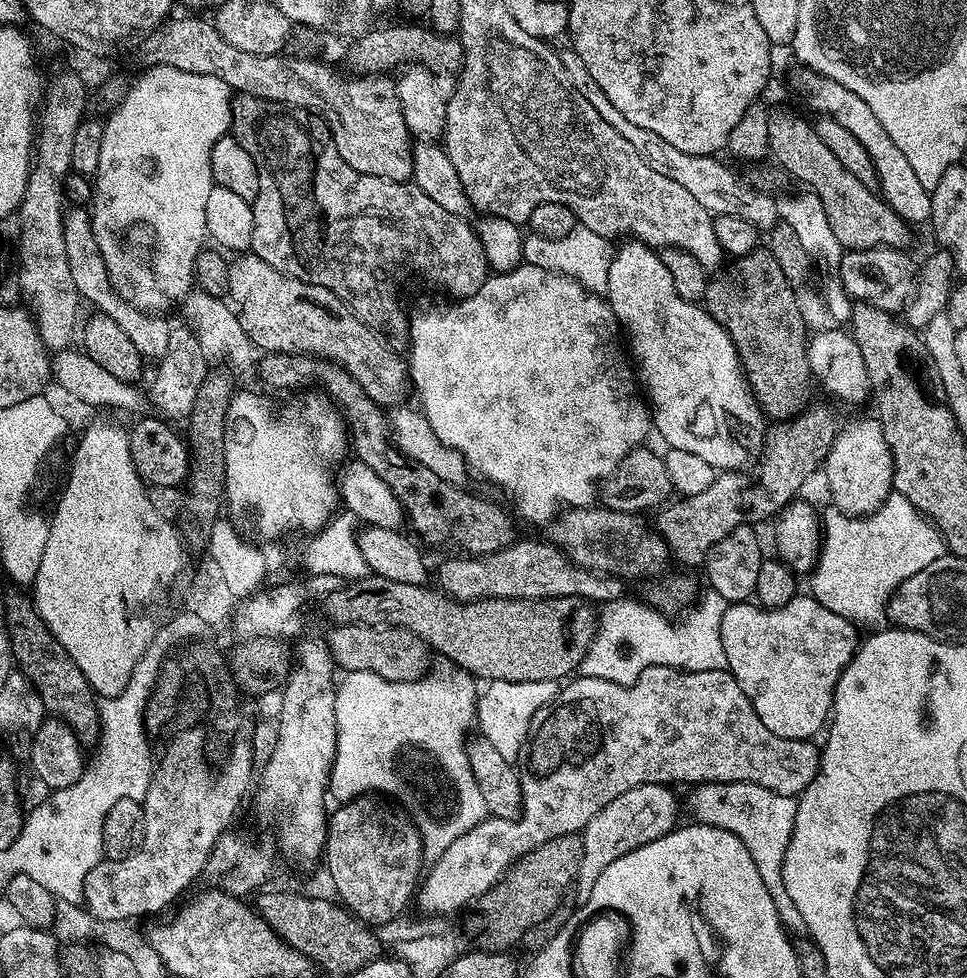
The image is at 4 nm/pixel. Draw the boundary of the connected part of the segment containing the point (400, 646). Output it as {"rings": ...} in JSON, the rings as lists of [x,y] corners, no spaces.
{"rings":[[[341,624],[331,629],[332,633],[327,633],[326,639],[328,641],[328,649],[332,652],[332,659],[336,661],[337,669],[343,670],[345,673],[349,672],[373,672],[378,674],[382,678],[387,680],[393,680],[394,682],[406,682],[407,680],[421,680],[423,676],[427,676],[430,671],[430,665],[428,665],[428,655],[430,655],[430,649],[423,640],[420,640],[414,634],[410,634],[405,628],[371,628],[368,624]]]}

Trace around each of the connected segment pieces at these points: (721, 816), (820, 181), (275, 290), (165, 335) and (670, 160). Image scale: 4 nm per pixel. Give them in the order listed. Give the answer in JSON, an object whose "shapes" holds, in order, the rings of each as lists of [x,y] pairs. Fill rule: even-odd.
{"shapes":[[[[701,784],[691,792],[688,804],[699,823],[730,830],[730,834],[742,838],[750,850],[750,858],[754,858],[754,866],[758,866],[758,874],[762,874],[762,882],[766,882],[766,890],[770,890],[770,898],[774,898],[785,929],[792,934],[807,933],[806,922],[798,908],[792,908],[794,898],[790,898],[786,882],[780,876],[780,863],[786,862],[786,846],[790,846],[794,834],[797,797],[783,796],[757,784]]],[[[772,106],[768,111],[769,153],[798,181],[808,185],[818,196],[828,217],[836,240],[845,251],[854,249],[898,248],[907,249],[912,240],[911,227],[897,212],[885,203],[882,196],[863,185],[846,166],[824,145],[815,125],[796,114],[790,106]]],[[[240,254],[230,264],[228,296],[242,330],[246,330],[250,342],[261,353],[291,357],[303,354],[308,358],[319,358],[331,362],[337,368],[345,368],[354,378],[354,382],[358,382],[358,386],[362,386],[362,390],[366,390],[366,394],[370,394],[372,401],[381,406],[391,405],[393,403],[392,395],[402,391],[409,383],[405,357],[403,355],[395,356],[376,337],[379,335],[359,320],[356,313],[344,304],[342,298],[338,298],[338,294],[334,294],[329,288],[287,276],[284,272],[274,270],[274,266],[262,262],[262,258],[258,258],[254,254]]],[[[72,206],[66,212],[65,234],[66,258],[70,262],[70,274],[74,278],[74,286],[80,292],[85,301],[93,304],[95,311],[102,316],[114,318],[118,326],[122,326],[122,331],[130,342],[140,352],[140,355],[149,361],[159,362],[167,352],[170,343],[170,336],[173,330],[171,323],[164,321],[165,317],[151,312],[139,312],[130,302],[126,302],[112,288],[112,277],[106,270],[106,262],[102,262],[102,254],[98,250],[98,242],[92,229],[92,218],[89,209],[84,206]]],[[[571,46],[565,47],[560,52],[560,61],[569,80],[578,90],[578,94],[582,94],[582,98],[586,98],[586,102],[590,102],[590,106],[594,106],[594,110],[598,110],[598,114],[602,114],[602,118],[606,118],[606,122],[610,122],[610,126],[614,126],[614,130],[618,130],[618,134],[622,134],[622,138],[626,138],[626,142],[630,142],[630,146],[634,146],[634,150],[638,150],[642,162],[646,162],[646,166],[650,166],[650,170],[658,170],[658,174],[666,174],[666,178],[678,182],[678,186],[684,187],[688,193],[694,194],[695,200],[705,210],[716,216],[735,214],[738,218],[746,218],[746,222],[750,222],[757,230],[771,230],[775,227],[777,221],[780,220],[775,195],[772,196],[764,190],[757,190],[752,187],[751,183],[744,181],[743,184],[716,156],[686,154],[686,150],[677,150],[675,146],[670,146],[670,142],[658,138],[658,134],[653,134],[651,130],[642,130],[642,126],[634,126],[634,122],[629,122],[610,103],[610,98],[606,98],[606,94],[602,94],[602,86],[598,86],[598,82],[594,82],[594,78],[590,78],[590,70],[586,70],[586,66],[582,66],[582,58],[578,58],[578,54]]]]}

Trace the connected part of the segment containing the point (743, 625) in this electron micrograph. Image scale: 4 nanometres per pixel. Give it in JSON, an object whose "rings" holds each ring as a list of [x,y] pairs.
{"rings":[[[797,594],[785,606],[768,609],[751,601],[729,603],[719,634],[726,652],[727,671],[750,698],[758,718],[772,734],[791,740],[809,740],[823,731],[832,713],[836,686],[859,648],[857,625],[822,606],[810,594]]]}

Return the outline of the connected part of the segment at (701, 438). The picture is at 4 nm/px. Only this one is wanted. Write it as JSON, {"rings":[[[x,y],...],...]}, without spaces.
{"rings":[[[634,239],[623,241],[621,244],[623,245],[620,248],[618,246],[615,249],[610,262],[610,282],[606,299],[612,307],[616,321],[626,333],[631,359],[638,365],[638,376],[650,401],[650,415],[655,431],[660,431],[660,436],[668,448],[698,454],[698,458],[710,462],[712,468],[747,469],[765,447],[766,417],[756,401],[755,394],[748,387],[744,368],[740,365],[730,334],[699,303],[683,300],[675,293],[674,281],[661,262],[657,249]]]}

